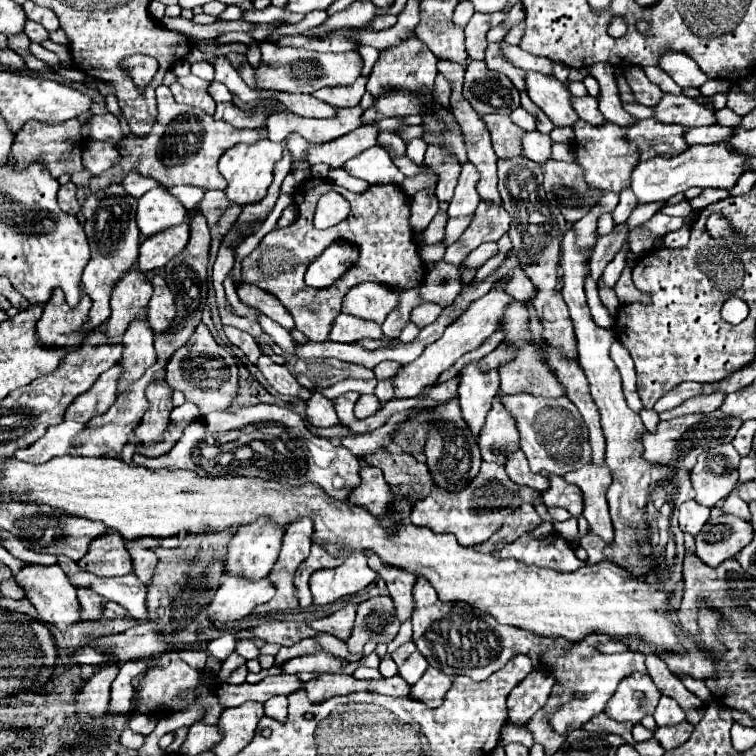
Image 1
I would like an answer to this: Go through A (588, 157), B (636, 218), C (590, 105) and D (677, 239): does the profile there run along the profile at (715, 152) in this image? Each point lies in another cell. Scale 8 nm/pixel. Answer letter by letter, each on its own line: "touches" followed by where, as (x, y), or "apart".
A: touches (632, 172)
B: touches (652, 201)
C: apart
D: apart

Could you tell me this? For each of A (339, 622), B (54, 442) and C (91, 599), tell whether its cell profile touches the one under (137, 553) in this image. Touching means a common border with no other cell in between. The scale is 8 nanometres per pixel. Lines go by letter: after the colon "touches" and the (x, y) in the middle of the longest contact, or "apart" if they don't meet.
A: apart
B: apart
C: apart

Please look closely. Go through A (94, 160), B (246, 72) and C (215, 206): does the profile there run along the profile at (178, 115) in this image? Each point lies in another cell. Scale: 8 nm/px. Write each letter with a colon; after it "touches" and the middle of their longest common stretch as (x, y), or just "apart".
A: touches (112, 166)
B: apart
C: touches (215, 188)

